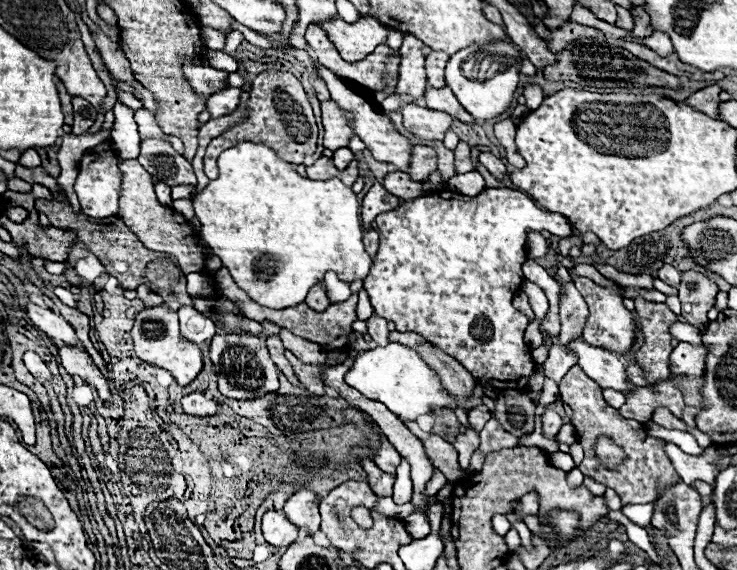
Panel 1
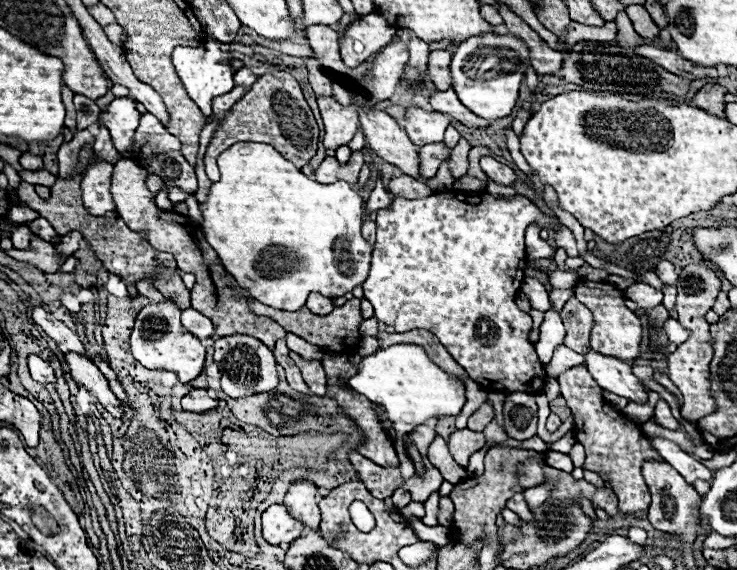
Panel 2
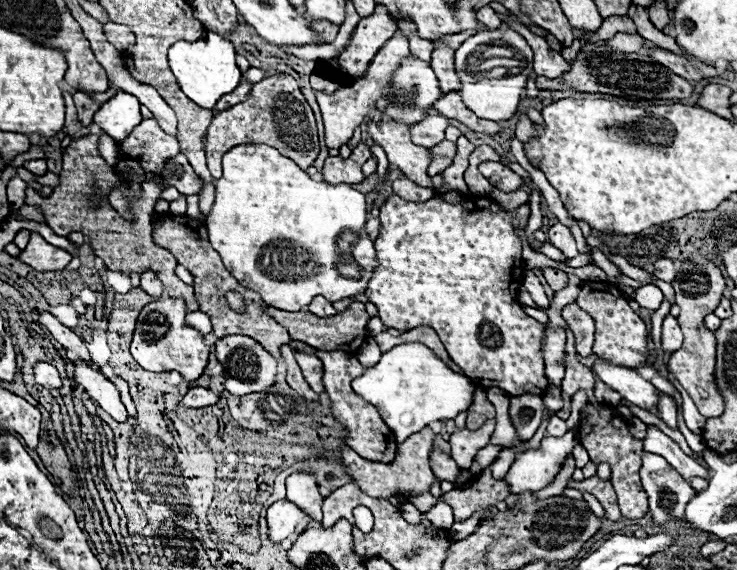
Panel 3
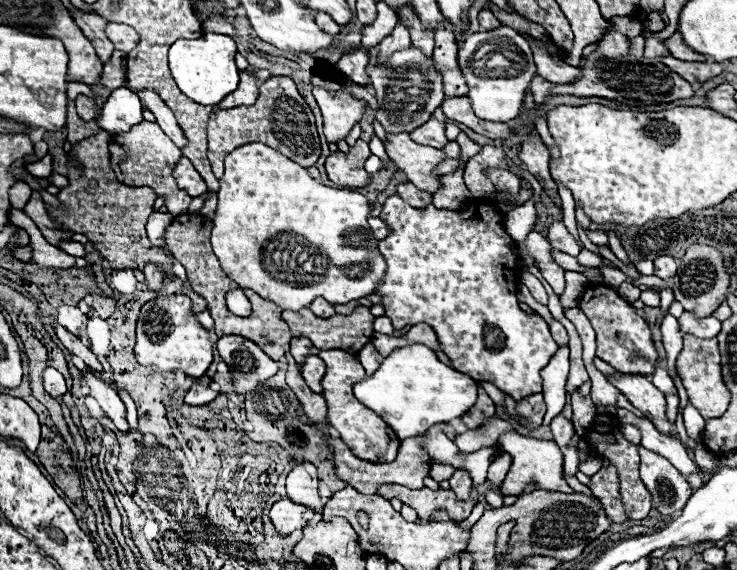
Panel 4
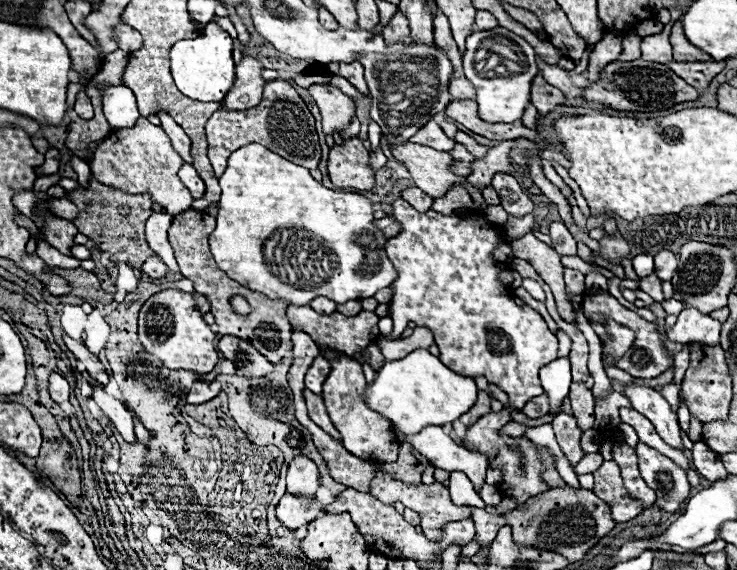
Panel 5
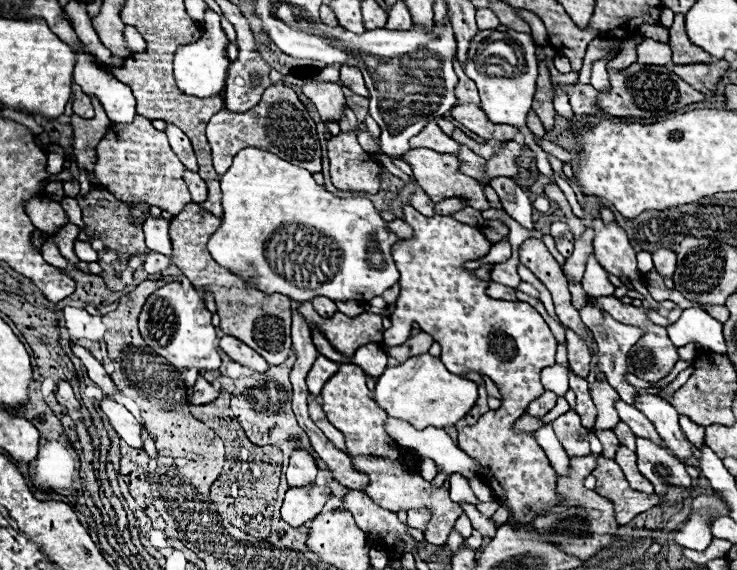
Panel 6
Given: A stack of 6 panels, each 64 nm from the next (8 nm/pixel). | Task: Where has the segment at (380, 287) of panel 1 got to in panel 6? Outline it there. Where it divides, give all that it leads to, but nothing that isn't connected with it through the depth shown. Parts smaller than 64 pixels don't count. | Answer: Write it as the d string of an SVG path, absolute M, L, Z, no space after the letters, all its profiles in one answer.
M410 204L402 206L404 222L412 226L414 236L398 240L392 246L392 258L396 262L396 268L400 270L400 294L396 300L396 308L390 314L392 328L384 332L384 346L400 346L404 340L408 340L412 322L418 324L420 330L428 332L440 346L442 346L442 362L444 366L454 372L454 374L466 374L466 372L480 372L488 376L498 390L502 392L502 406L498 410L490 410L480 420L472 426L464 426L462 434L458 434L458 444L472 456L474 460L480 460L484 464L486 474L490 474L496 482L492 482L496 494L498 494L498 504L508 506L512 512L512 518L516 520L532 520L532 516L540 516L544 508L550 508L552 504L558 504L556 500L556 472L550 466L544 450L538 446L534 440L532 432L512 432L512 424L524 416L528 402L536 400L544 392L540 384L540 372L546 366L552 366L556 360L556 338L552 336L548 324L544 318L526 302L508 302L508 300L494 300L486 294L486 288L490 280L480 280L472 268L466 268L468 262L480 260L482 256L488 254L492 242L484 236L480 228L462 224L454 220L452 216L422 216L416 212Z

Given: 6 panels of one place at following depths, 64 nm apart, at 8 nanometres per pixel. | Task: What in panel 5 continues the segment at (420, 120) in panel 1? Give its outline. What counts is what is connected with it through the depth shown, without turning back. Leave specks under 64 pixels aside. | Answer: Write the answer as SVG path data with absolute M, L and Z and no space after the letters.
M430 120L426 126L422 126L410 140L414 144L428 144L430 148L440 148L442 152L450 152L456 144L452 138L448 138L442 132L442 128L434 120Z

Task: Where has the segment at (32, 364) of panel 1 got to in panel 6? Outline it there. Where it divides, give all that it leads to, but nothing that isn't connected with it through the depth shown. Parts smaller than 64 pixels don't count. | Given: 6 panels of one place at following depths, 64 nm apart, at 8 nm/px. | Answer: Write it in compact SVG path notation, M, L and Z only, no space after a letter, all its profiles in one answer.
M66 380L56 384L56 392L54 394L56 394L58 404L62 404L66 408L72 408L72 410L80 410L80 402L74 398L74 392L72 392L72 388L70 388L70 384Z

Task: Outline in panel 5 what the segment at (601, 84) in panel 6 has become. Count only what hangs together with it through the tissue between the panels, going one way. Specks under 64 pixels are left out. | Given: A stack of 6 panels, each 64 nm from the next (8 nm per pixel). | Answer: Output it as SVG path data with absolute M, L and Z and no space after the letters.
M608 32L592 50L590 54L590 64L588 64L588 80L596 82L600 78L602 68L608 62L614 62L622 54L622 40L624 34L618 32Z

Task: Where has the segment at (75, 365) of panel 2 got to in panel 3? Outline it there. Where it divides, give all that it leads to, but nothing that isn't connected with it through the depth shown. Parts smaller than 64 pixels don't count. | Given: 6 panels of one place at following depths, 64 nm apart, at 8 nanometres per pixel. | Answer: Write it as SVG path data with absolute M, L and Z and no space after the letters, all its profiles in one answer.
M74 362L74 380L78 386L82 386L90 398L94 398L116 422L124 422L128 418L124 404L120 402L120 394L114 388L114 384L104 378L102 372L92 362Z

